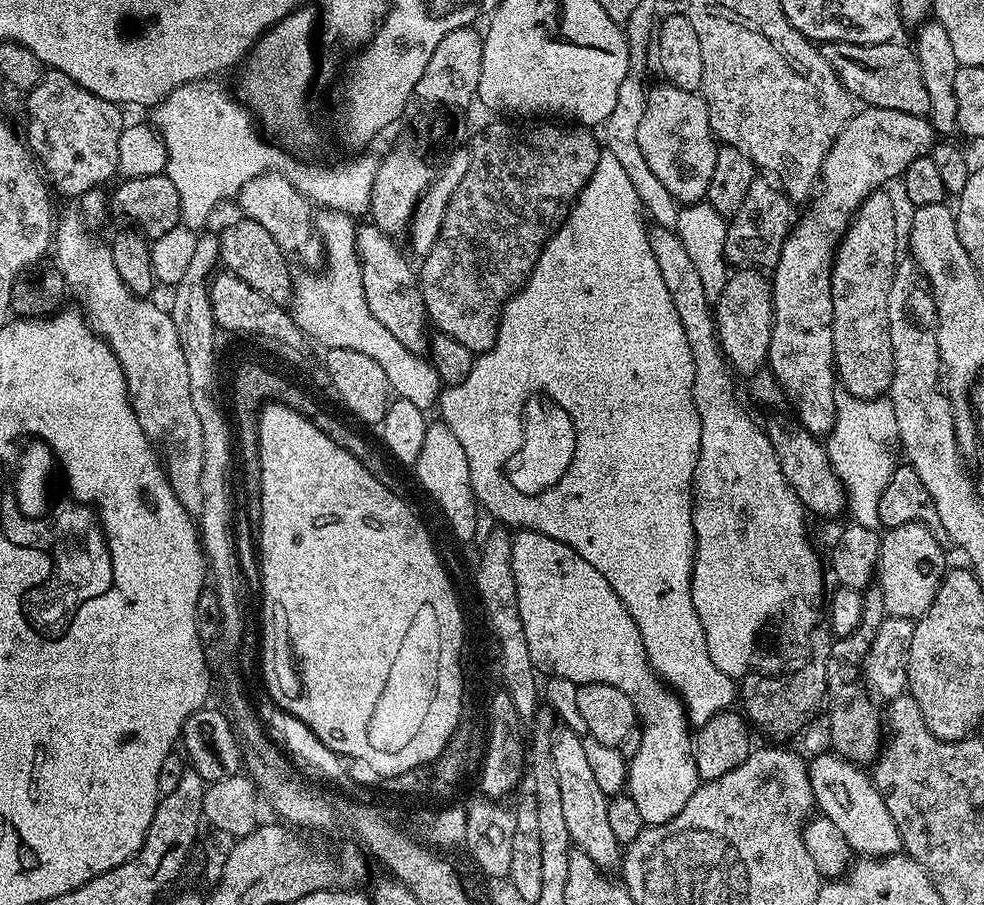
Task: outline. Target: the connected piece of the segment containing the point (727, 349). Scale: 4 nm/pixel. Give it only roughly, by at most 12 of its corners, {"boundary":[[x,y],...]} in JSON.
{"boundary":[[741,268],[714,300],[716,338],[731,371],[768,363],[772,285]]}

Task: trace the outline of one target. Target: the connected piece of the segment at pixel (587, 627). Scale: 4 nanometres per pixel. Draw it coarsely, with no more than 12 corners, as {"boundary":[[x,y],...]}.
{"boundary":[[512,536],[537,673],[618,686],[641,745],[626,792],[667,824],[702,781],[675,691],[610,582]]}

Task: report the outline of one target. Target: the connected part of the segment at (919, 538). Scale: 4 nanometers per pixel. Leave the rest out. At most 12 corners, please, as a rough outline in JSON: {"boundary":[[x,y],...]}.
{"boundary":[[923,522],[880,536],[874,580],[887,615],[915,622],[946,571]]}

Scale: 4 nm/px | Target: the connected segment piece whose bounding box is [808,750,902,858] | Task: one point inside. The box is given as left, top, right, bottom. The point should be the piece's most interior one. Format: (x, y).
(844, 792)

